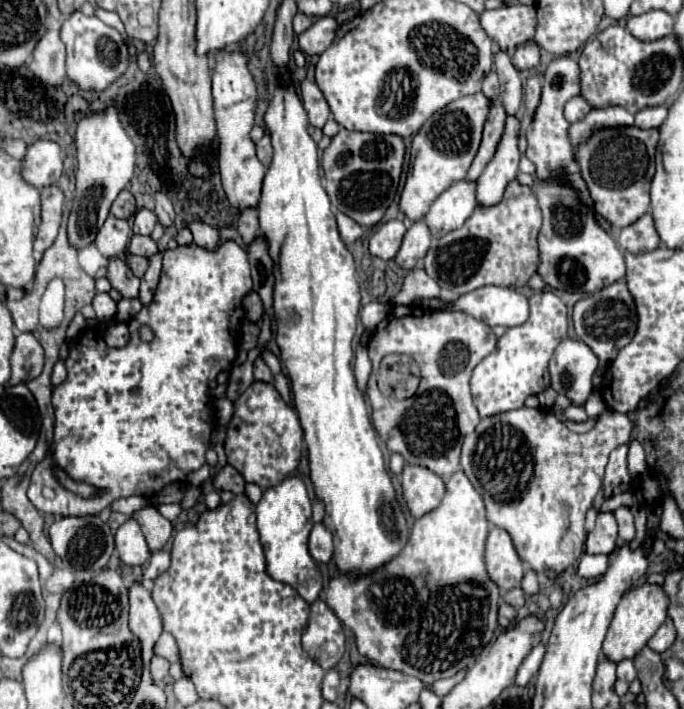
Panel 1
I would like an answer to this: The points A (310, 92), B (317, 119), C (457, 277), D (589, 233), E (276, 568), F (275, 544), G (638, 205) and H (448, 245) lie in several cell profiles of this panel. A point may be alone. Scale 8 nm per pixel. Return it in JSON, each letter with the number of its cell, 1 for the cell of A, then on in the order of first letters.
{"A":1,"B":1,"C":2,"D":3,"E":4,"F":4,"G":5,"H":2}

